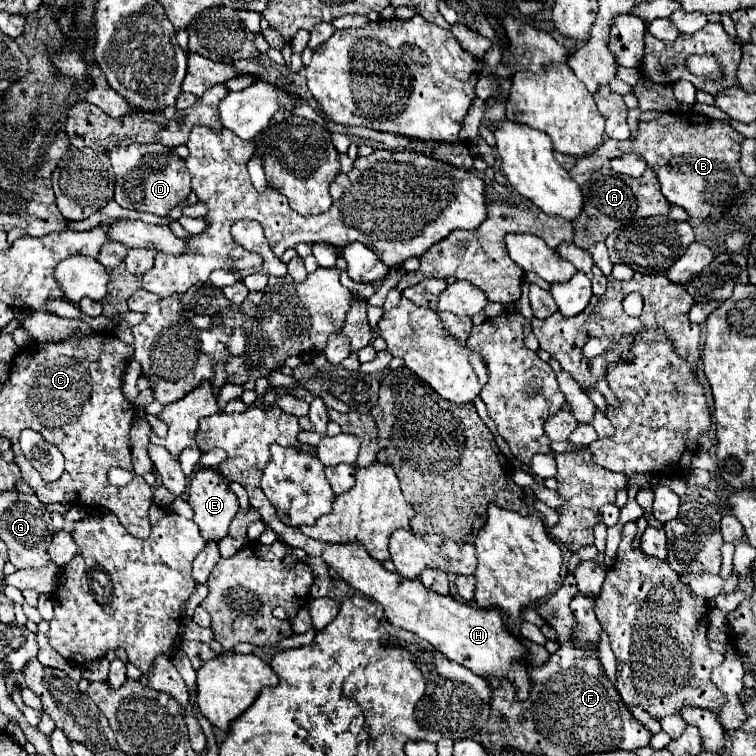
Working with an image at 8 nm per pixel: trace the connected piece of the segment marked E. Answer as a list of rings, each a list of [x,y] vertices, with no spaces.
[[[198,470],[190,480],[188,502],[194,508],[194,522],[204,540],[228,536],[232,518],[238,512],[238,496],[228,488],[228,480],[216,470]]]

